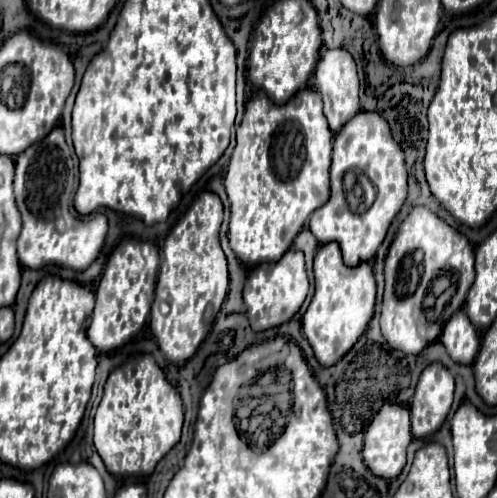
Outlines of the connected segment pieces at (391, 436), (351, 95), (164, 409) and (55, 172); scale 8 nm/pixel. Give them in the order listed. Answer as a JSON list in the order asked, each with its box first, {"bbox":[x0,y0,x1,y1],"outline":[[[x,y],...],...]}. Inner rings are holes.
[{"bbox":[364,403,412,479],"outline":[[[386,403],[376,413],[376,417],[368,425],[368,429],[364,431],[364,461],[372,469],[372,473],[376,473],[378,477],[394,479],[400,475],[402,467],[406,465],[406,449],[408,449],[410,441],[412,441],[412,431],[410,431],[408,407]]]},{"bbox":[312,49,360,131],"outline":[[[322,49],[320,61],[312,77],[312,85],[322,93],[324,115],[332,131],[340,131],[340,127],[360,111],[360,101],[358,101],[360,79],[356,73],[356,63],[346,49]]]},{"bbox":[94,353,184,477],"outline":[[[142,353],[138,357],[128,359],[120,367],[116,367],[104,387],[102,401],[98,405],[96,417],[94,417],[94,447],[100,453],[106,469],[114,477],[124,475],[150,475],[156,467],[156,463],[180,441],[184,421],[184,409],[182,409],[182,397],[178,389],[166,379],[162,369],[158,367],[154,355]]]},{"bbox":[14,131,108,271],"outline":[[[56,131],[30,145],[16,157],[14,193],[22,215],[22,231],[16,239],[22,267],[40,269],[44,265],[64,265],[84,271],[100,253],[108,221],[98,213],[92,219],[76,219],[70,213],[70,201],[76,191],[76,165],[64,141],[64,133]]]}]

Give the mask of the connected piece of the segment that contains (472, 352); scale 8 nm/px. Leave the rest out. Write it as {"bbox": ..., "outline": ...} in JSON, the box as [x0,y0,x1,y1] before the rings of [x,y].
{"bbox":[440,309,480,365],"outline":[[[462,309],[456,311],[450,317],[450,321],[444,325],[440,341],[444,343],[448,355],[456,363],[464,363],[464,365],[472,365],[480,347],[480,335]]]}

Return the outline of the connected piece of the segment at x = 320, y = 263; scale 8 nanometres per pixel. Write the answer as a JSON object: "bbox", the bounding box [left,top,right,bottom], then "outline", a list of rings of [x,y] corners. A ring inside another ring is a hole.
{"bbox":[302,241,376,365],"outline":[[[332,241],[320,245],[316,251],[314,285],[314,297],[302,317],[302,331],[310,341],[320,365],[332,365],[332,361],[338,361],[344,353],[348,353],[348,349],[352,349],[356,337],[360,337],[360,333],[364,333],[368,327],[368,321],[374,315],[376,281],[368,263],[346,267],[342,263],[338,245]]]}

